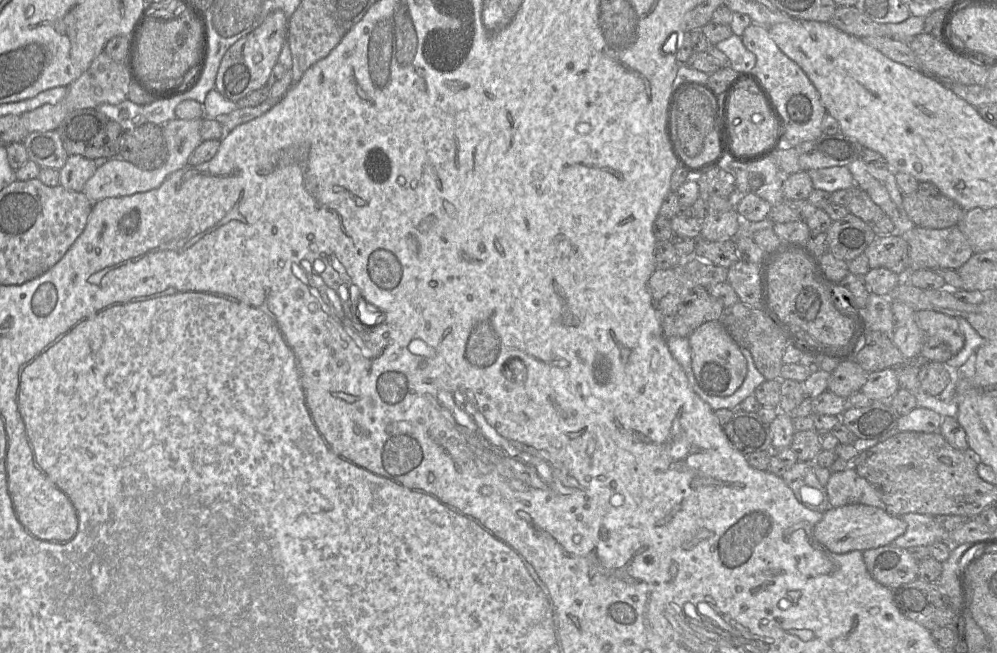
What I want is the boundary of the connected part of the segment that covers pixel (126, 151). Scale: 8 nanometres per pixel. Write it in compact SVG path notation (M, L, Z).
M145 123L124 130L119 154L105 158L122 159L145 170L161 168L168 158L168 147L162 125Z

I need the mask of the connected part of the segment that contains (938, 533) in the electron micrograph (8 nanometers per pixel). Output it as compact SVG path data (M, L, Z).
M908 513L901 518L906 522L907 529L891 543L893 546L908 549L914 546L931 546L938 541L948 541L949 533L934 516Z

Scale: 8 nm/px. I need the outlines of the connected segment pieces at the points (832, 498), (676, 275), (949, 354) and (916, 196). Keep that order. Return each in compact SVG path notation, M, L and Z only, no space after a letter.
M853 466L832 473L825 489L828 502L833 508L849 504L883 508L878 491L866 479L859 476Z
M679 268L656 269L649 277L647 286L666 339L688 338L703 323L719 320L725 308L721 300L709 294L706 288L694 282Z
M933 310L916 311L915 318L922 332L923 360L947 363L963 349L965 337L957 318Z
M919 192L903 195L903 206L917 227L945 229L961 220L964 210L954 200L940 194L926 196Z

